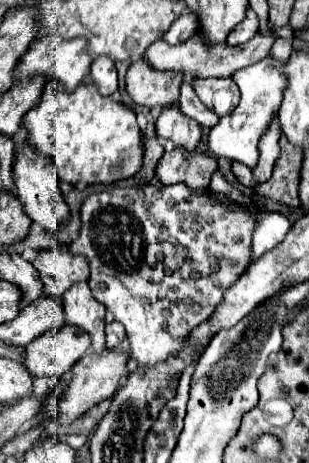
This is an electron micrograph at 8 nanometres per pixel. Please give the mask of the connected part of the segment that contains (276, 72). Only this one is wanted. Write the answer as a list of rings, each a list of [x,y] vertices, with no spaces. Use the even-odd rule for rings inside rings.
[[[266,55],[262,61],[240,69],[232,75],[232,81],[238,85],[240,89],[240,101],[236,105],[236,109],[222,117],[210,131],[208,137],[208,149],[212,157],[226,157],[230,163],[242,163],[250,169],[254,169],[258,165],[258,141],[260,137],[268,131],[272,119],[276,117],[280,103],[282,103],[282,95],[286,89],[286,73],[282,71],[284,61],[274,59],[272,55]]]

